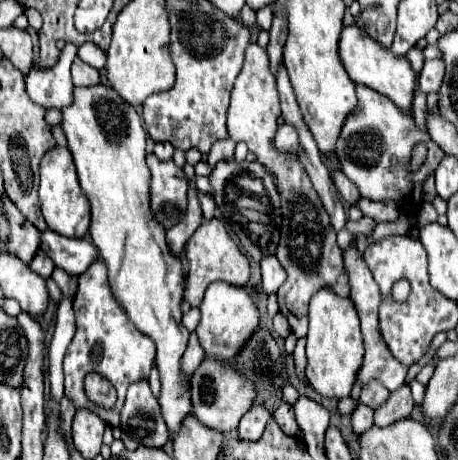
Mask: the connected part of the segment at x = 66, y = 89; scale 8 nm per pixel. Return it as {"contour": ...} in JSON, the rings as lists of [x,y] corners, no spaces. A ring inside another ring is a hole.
{"contour":[[[67,43],[55,67],[45,71],[33,67],[29,71],[29,77],[25,77],[27,93],[33,97],[33,101],[37,101],[37,105],[43,105],[45,109],[65,109],[73,103],[71,63],[75,55],[77,47],[73,43]]]}

